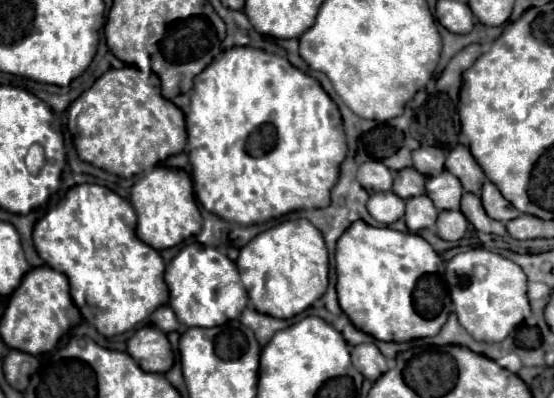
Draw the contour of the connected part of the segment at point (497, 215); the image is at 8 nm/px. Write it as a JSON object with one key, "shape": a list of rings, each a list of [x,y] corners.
{"shape":[[[485,182],[483,184],[483,194],[481,194],[481,200],[483,200],[483,208],[485,212],[493,218],[493,220],[499,220],[499,222],[509,222],[517,216],[521,216],[519,210],[513,208],[511,202],[507,202],[501,192],[497,190],[497,186],[493,182]]]}

